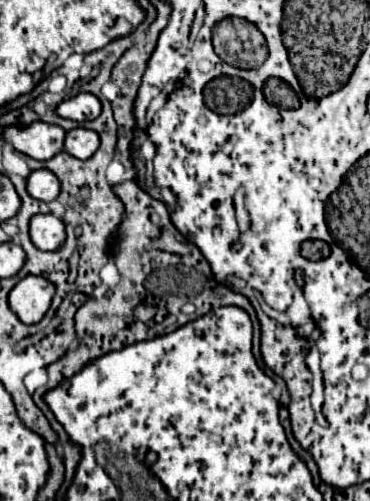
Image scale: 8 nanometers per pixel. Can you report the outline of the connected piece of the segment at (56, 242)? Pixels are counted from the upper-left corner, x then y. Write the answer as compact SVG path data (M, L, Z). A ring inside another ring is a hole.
M35 214L29 220L29 236L39 250L57 250L65 242L65 226L53 214Z

